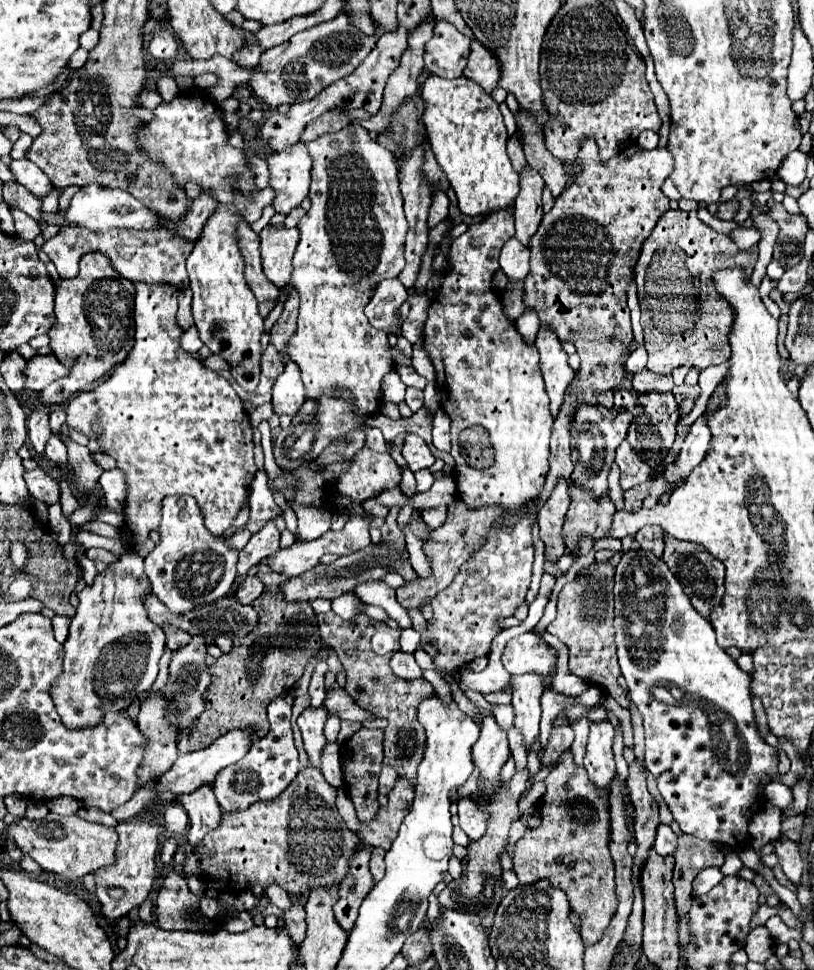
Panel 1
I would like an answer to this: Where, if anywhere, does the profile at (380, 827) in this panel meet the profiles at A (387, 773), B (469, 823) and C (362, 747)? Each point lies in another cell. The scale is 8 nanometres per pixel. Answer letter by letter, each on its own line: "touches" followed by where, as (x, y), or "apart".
A: touches (394, 786)
B: apart
C: touches (355, 808)

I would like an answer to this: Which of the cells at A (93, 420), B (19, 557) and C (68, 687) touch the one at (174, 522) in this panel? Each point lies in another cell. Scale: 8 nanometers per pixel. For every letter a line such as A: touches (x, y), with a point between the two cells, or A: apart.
A: touches (197, 509)
B: apart
C: touches (146, 575)

